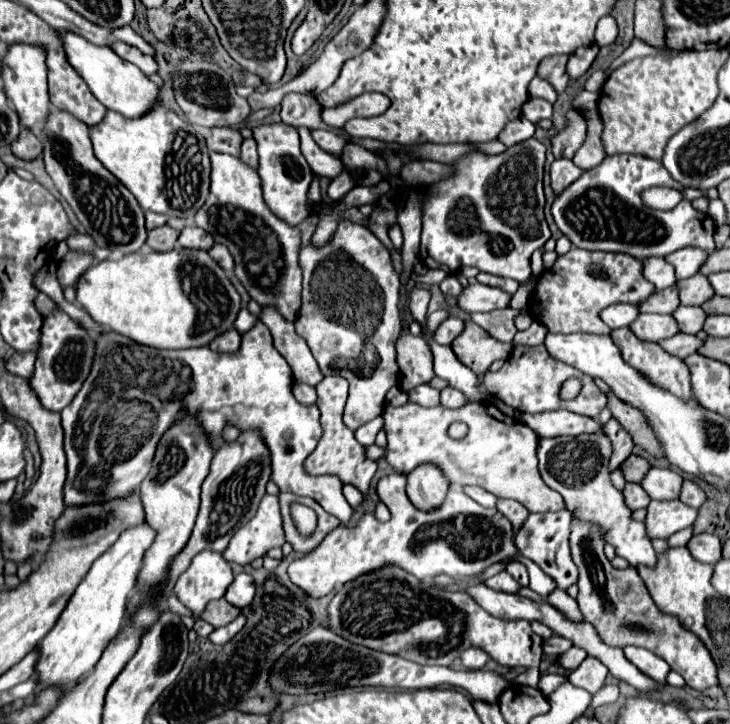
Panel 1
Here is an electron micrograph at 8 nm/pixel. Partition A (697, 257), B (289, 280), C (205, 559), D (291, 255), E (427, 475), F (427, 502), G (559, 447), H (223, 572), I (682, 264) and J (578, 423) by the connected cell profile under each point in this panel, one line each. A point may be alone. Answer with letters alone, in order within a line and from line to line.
A I
B D
C H
E F
G
J

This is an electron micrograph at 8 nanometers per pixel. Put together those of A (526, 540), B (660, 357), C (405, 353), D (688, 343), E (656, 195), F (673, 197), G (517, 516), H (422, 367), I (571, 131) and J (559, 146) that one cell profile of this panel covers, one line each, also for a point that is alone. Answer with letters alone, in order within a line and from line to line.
A
B
C H
D
E F
G
I J

